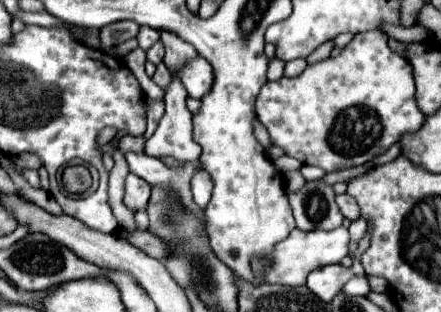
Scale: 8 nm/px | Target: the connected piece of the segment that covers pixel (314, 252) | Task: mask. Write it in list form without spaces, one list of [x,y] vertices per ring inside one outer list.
[[[341,225],[333,231],[301,231],[295,229],[287,239],[283,239],[279,245],[275,245],[273,253],[271,253],[271,261],[273,267],[267,273],[265,281],[267,283],[279,283],[279,285],[305,285],[307,275],[323,265],[331,265],[331,263],[341,263],[343,257],[349,255],[349,245],[351,245],[351,235],[347,225]]]

